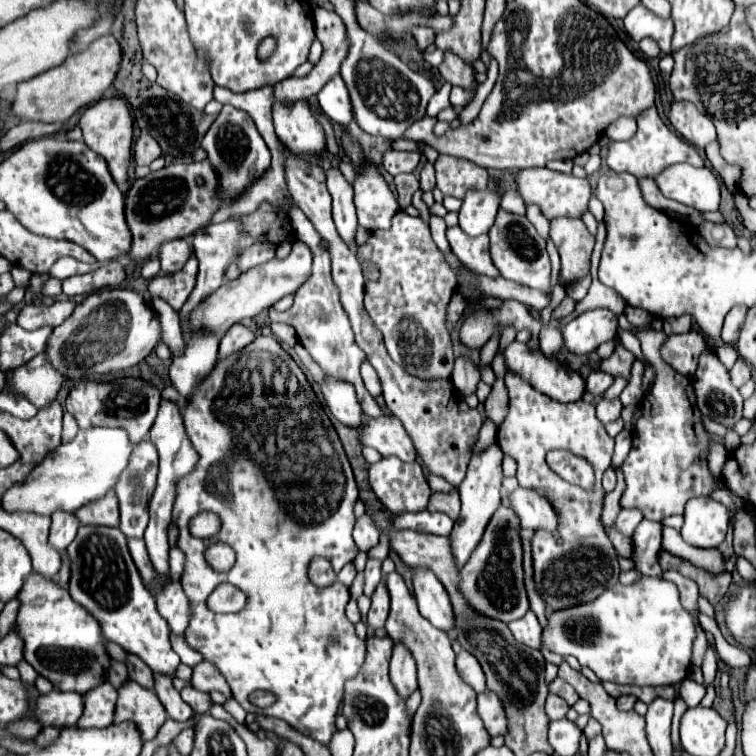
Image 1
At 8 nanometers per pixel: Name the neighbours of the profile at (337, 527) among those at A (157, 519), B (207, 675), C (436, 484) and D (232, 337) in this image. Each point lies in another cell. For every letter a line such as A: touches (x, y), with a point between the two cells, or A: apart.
A: touches (190, 472)
B: touches (221, 674)
C: apart
D: touches (239, 351)

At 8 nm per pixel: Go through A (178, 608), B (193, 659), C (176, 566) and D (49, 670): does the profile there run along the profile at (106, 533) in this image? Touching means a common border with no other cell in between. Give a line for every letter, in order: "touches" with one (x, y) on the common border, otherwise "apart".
A: touches (162, 616)
B: touches (173, 649)
C: apart
D: touches (88, 611)

